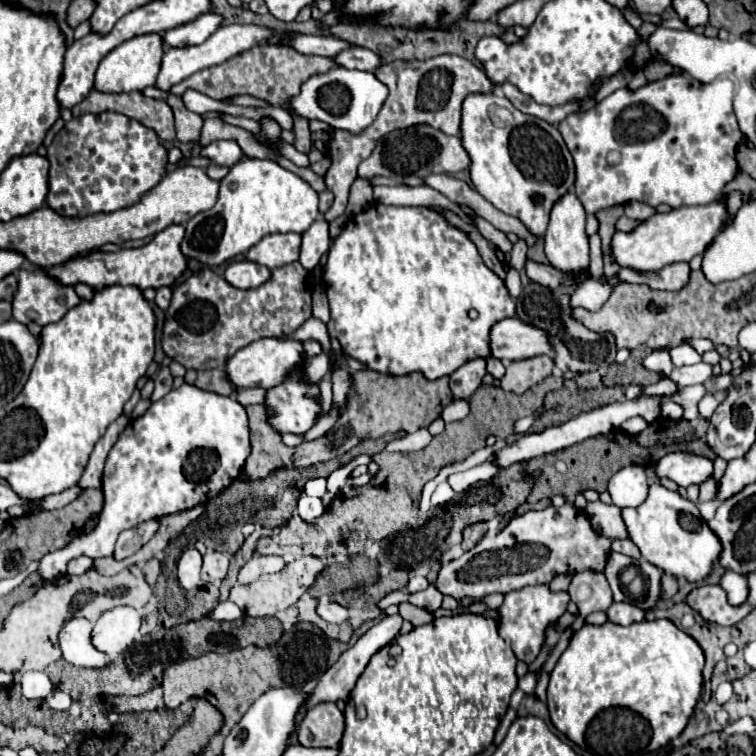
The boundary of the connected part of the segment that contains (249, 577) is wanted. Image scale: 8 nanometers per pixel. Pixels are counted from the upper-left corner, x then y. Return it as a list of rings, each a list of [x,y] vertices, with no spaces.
[[[256,555],[240,569],[238,583],[246,585],[246,583],[256,581],[264,573],[278,573],[280,569],[284,569],[284,565],[286,561],[280,555]]]

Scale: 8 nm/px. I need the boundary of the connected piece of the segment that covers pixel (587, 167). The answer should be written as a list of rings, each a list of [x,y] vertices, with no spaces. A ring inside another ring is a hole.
[[[668,75],[662,81],[654,81],[648,83],[644,87],[640,87],[638,91],[628,91],[628,89],[618,89],[612,95],[608,95],[604,101],[600,101],[598,105],[594,105],[594,109],[586,111],[586,113],[572,113],[568,115],[562,123],[560,123],[560,133],[574,157],[576,163],[576,195],[580,199],[580,203],[584,205],[586,213],[596,213],[600,209],[612,207],[612,205],[622,205],[622,203],[630,203],[630,201],[644,201],[648,205],[670,205],[672,209],[676,207],[692,207],[692,205],[704,205],[708,201],[716,199],[716,193],[720,193],[720,189],[724,189],[726,183],[730,183],[736,173],[738,173],[738,163],[736,163],[736,147],[742,139],[742,133],[738,129],[738,121],[734,117],[732,111],[732,99],[734,99],[734,85],[730,79],[716,79],[712,83],[700,83],[692,77],[684,77],[684,75]]]

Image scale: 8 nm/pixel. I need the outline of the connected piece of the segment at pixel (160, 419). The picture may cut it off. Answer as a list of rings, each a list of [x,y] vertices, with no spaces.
[[[188,383],[172,389],[160,401],[154,401],[144,415],[130,421],[130,431],[126,429],[108,453],[102,475],[104,507],[98,531],[78,535],[64,549],[46,553],[36,573],[44,581],[58,579],[66,575],[68,561],[80,555],[90,559],[108,557],[120,531],[206,503],[238,479],[248,453],[250,429],[244,405]]]

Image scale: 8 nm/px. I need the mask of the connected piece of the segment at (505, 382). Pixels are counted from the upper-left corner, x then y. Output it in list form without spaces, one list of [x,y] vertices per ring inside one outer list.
[[[538,355],[522,361],[508,361],[506,363],[506,375],[500,379],[500,387],[504,391],[524,393],[536,383],[544,381],[552,375],[554,361],[548,355]]]

